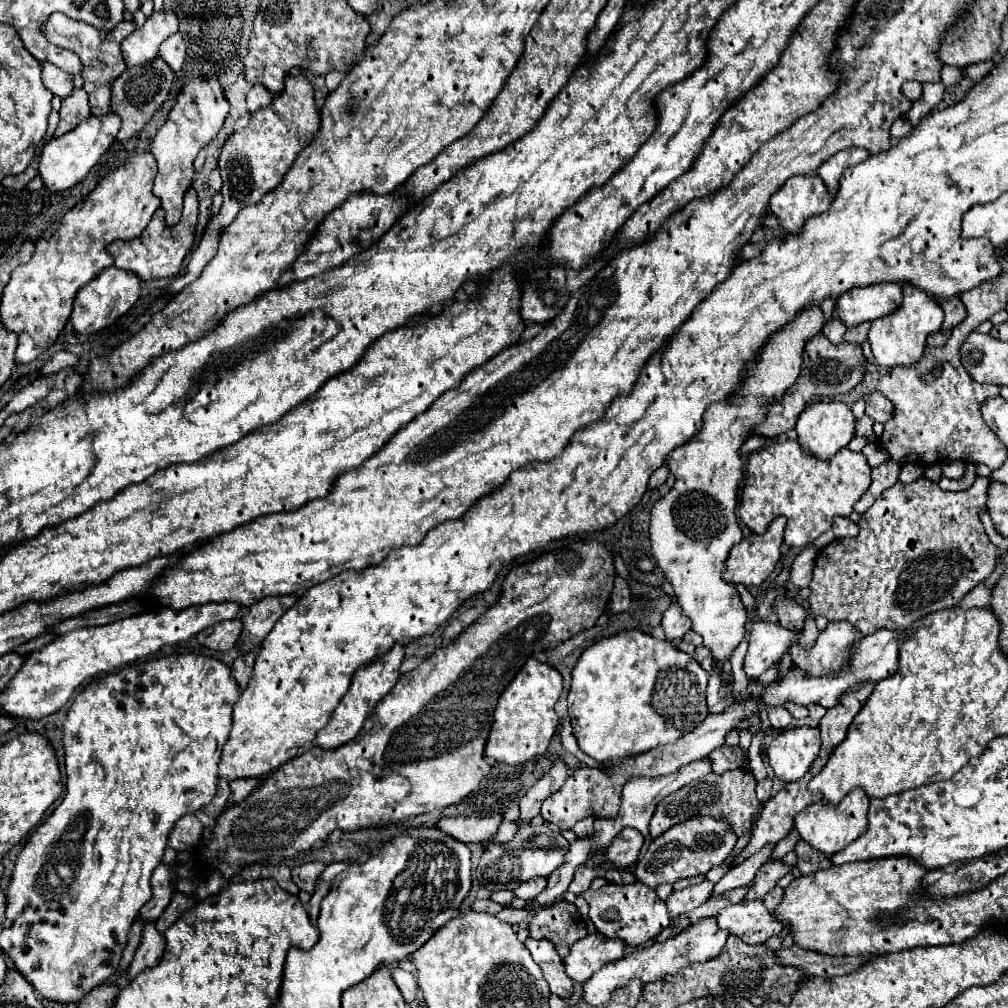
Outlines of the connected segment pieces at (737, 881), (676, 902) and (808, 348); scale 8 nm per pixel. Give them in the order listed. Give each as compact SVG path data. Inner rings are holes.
M769 844L769 848L761 848L761 852L749 856L747 860L743 860L741 864L733 866L715 886L715 894L723 894L727 890L739 888L739 886L747 886L753 882L753 876L759 872L759 868L769 860L771 852L773 852L775 844Z
M705 880L701 884L695 884L695 886L689 886L689 888L683 888L683 890L673 890L669 900L667 900L667 908L669 908L669 914L673 918L677 916L683 916L687 912L691 912L693 908L701 906L705 900L709 900L709 896L713 894L713 882Z
M823 334L813 336L805 344L805 350L803 350L803 368L799 372L799 378L795 380L791 388L787 388L787 392L783 394L779 402L771 404L771 408L767 410L765 422L759 424L753 432L769 440L779 438L781 434L785 434L787 430L795 426L797 416L805 410L807 404L817 402L817 400L831 400L839 394L849 394L857 384L863 382L865 374L867 374L867 360L859 344L849 344L849 342L831 344Z

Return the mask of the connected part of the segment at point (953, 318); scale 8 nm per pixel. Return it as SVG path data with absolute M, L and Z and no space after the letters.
M947 298L947 300L939 300L943 312L945 312L945 320L943 320L943 330L951 330L955 328L959 322L965 320L967 310L961 304L959 298Z

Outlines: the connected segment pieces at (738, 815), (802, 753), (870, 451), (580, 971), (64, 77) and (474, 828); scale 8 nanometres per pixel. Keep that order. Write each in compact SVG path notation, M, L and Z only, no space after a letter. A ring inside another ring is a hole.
M737 768L737 770L725 772L725 774L711 772L709 776L663 798L661 804L657 806L657 812L651 818L649 834L651 834L651 838L657 838L659 834L669 830L671 826L685 822L693 816L713 816L713 818L727 818L729 826L733 828L733 834L743 836L745 832L751 830L751 818L753 818L755 810L759 808L759 800L755 796L755 784L757 784L757 780L749 770Z
M799 726L785 730L767 746L769 766L783 782L795 782L807 774L819 754L819 728Z
M865 444L865 448L861 450L863 454L865 454L865 458L867 458L867 464L871 466L871 468L875 468L877 464L883 464L885 460L889 460L889 454L881 448L881 446L877 446L877 444Z
M599 932L577 940L565 958L565 972L575 982L585 982L593 972L603 968L609 962L623 958L625 948L619 940L605 940Z
M41 62L41 66L43 66L43 84L59 98L69 96L73 90L73 76L49 62Z
M457 816L457 818L441 818L435 826L453 836L455 840L461 840L463 844L471 844L471 842L483 842L489 840L497 828L501 824L501 816L489 816L489 818L465 818L465 816Z

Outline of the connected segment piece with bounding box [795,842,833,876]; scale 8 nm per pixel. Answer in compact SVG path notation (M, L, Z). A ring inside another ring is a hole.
M799 842L799 844L795 846L795 852L797 852L797 868L799 868L805 876L815 874L815 872L819 872L819 870L827 870L827 868L833 866L833 864L831 864L831 858L821 856L821 852L809 848L809 844L805 844L805 842Z

